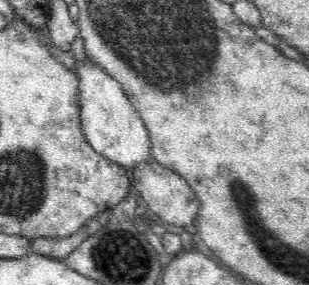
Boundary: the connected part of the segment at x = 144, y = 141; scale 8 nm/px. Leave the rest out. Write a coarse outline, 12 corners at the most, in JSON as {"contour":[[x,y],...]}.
{"contour":[[77,64],[81,129],[125,169],[152,159],[149,132],[116,79]]}

